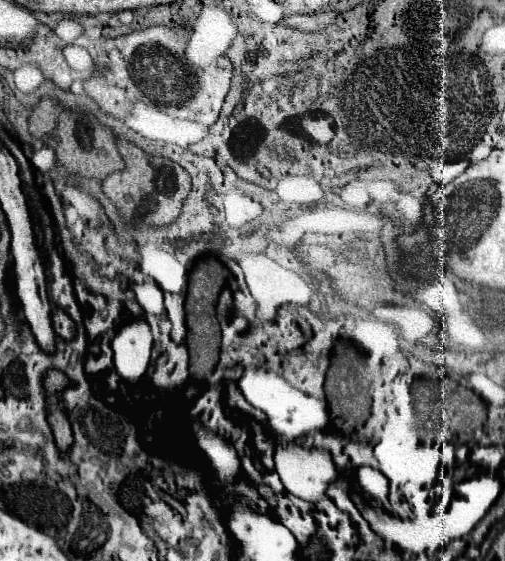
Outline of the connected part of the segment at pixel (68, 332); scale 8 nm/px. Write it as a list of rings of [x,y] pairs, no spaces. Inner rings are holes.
[[[52,306],[52,328],[62,340],[72,340],[76,336],[76,326],[72,318],[58,306]]]

